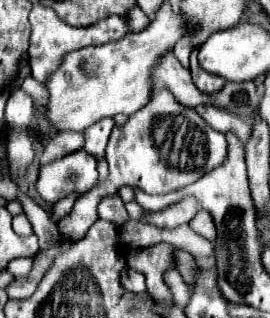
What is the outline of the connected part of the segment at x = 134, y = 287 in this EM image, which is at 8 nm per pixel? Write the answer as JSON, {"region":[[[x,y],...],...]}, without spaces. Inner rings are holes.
{"region":[[[124,266],[122,272],[120,272],[120,282],[126,290],[130,292],[138,292],[138,294],[144,294],[146,292],[146,284],[144,284],[144,276],[142,274],[136,274],[132,268]]]}

